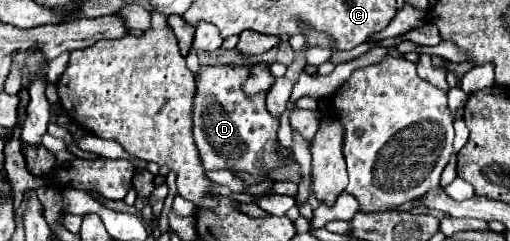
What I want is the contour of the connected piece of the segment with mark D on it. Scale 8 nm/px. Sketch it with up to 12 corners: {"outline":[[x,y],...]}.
{"outline":[[201,67],[195,145],[205,171],[283,167],[249,67]]}

